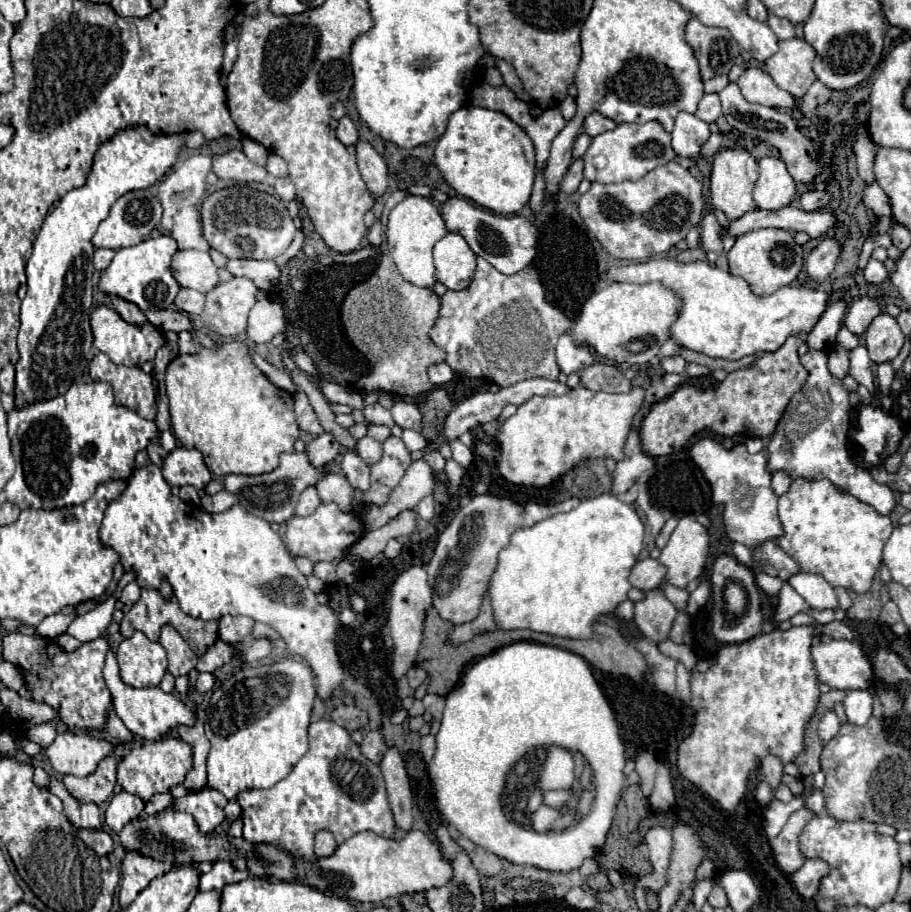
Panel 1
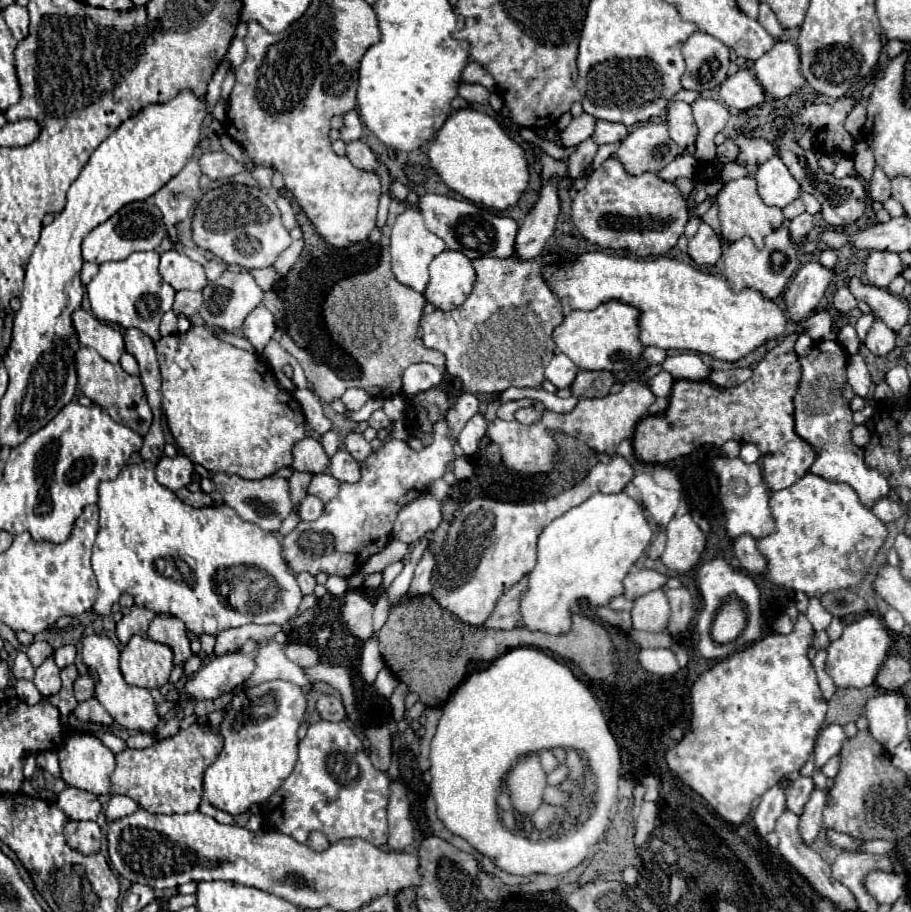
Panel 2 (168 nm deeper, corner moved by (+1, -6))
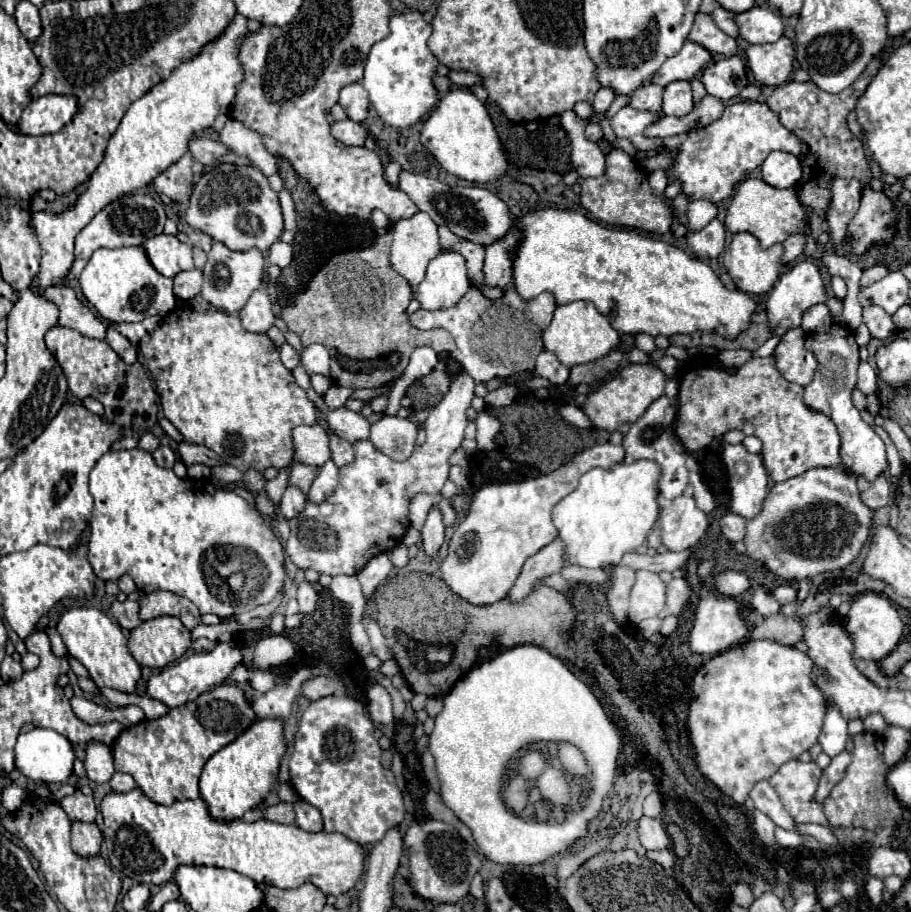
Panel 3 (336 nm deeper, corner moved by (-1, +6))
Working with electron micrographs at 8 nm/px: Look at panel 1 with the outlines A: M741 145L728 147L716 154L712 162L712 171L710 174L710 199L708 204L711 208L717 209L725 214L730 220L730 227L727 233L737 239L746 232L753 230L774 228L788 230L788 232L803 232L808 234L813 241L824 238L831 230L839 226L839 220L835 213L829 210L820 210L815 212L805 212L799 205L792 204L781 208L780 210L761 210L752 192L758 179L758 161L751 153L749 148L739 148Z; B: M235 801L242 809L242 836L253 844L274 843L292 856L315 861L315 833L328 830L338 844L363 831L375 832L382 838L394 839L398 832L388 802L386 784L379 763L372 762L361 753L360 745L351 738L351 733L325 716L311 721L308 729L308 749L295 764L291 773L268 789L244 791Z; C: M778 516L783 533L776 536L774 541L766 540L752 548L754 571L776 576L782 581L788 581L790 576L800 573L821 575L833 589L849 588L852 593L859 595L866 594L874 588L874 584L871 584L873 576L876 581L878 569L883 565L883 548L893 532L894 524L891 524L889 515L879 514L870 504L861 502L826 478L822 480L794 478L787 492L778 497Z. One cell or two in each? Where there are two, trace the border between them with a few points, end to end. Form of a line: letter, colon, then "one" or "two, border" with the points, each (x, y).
A: two, border (758, 209), (748, 211), (731, 221)
B: one
C: two, border (774, 540), (795, 562), (799, 573)

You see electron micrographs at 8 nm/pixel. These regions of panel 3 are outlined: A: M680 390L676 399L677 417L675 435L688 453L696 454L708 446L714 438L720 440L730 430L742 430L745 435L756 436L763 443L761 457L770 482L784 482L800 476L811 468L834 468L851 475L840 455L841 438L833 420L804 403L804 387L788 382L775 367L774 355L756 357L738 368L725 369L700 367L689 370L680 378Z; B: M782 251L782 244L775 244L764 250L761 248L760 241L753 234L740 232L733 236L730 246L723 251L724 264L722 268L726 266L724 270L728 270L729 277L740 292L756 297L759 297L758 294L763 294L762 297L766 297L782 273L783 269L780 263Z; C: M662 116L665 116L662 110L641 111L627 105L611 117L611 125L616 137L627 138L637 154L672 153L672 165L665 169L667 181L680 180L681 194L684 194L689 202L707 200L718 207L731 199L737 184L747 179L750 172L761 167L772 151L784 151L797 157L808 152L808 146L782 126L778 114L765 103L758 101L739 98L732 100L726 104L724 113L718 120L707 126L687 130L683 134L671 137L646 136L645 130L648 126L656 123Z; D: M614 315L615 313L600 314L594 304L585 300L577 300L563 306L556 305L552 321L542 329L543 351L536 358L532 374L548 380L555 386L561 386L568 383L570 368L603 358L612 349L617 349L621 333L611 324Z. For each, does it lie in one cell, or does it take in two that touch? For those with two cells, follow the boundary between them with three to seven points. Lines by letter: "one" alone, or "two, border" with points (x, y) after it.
A: one
B: one
C: one
D: two, border (543, 350), (549, 351), (569, 369)

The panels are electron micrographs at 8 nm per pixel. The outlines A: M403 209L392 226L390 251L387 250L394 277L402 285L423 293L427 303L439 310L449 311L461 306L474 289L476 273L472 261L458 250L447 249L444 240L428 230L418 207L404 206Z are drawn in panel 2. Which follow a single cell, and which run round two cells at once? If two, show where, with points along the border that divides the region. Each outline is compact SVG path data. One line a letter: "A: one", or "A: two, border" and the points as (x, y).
A: two, border (447, 249), (443, 249), (429, 263), (428, 280), (423, 293)

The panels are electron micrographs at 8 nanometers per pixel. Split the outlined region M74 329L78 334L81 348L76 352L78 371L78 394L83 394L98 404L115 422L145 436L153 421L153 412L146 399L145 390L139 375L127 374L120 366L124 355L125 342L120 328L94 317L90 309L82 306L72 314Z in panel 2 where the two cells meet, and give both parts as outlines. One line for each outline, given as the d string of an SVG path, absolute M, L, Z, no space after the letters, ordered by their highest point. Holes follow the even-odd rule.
M82 306L72 314L72 322L81 346L93 348L107 362L120 363L125 351L120 328L98 320L90 309Z
M81 346L76 352L76 369L78 371L78 394L83 394L98 404L115 422L145 436L153 421L153 412L146 399L145 390L139 375L127 374L120 364L107 362L94 350Z

